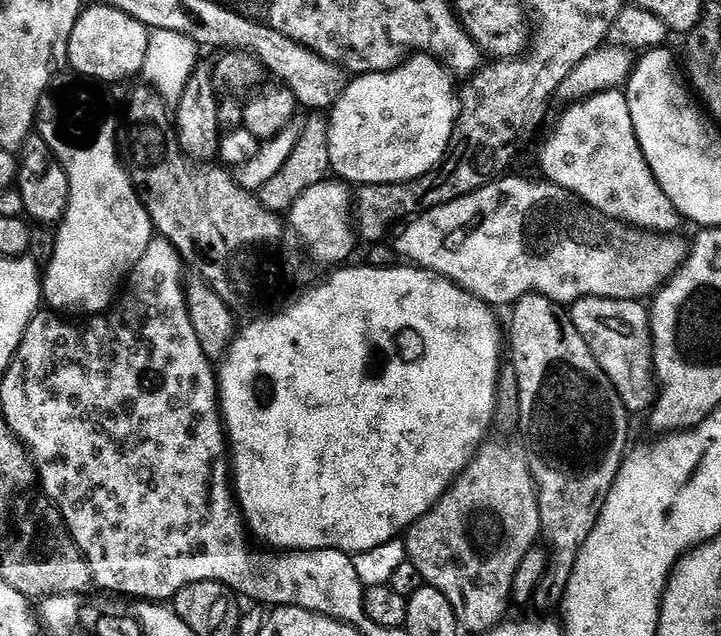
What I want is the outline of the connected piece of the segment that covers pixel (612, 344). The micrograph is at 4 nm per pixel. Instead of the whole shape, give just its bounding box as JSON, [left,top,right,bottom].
[570,296,656,415]

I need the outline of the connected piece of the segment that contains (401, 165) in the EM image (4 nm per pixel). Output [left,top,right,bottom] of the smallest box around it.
[328,54,461,186]

